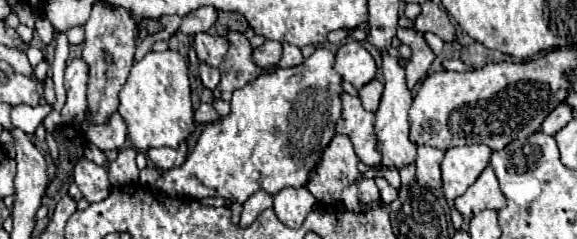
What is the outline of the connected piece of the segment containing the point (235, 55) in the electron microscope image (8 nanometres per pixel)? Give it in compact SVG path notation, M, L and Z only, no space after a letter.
M230 32L226 36L230 40L230 50L226 52L220 68L220 84L214 88L214 98L230 100L234 90L244 88L248 82L260 76L260 68L252 60L252 48L244 34Z

